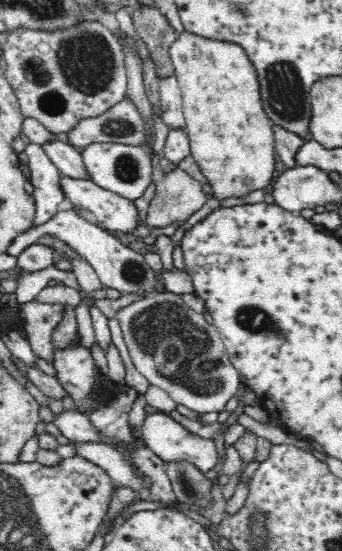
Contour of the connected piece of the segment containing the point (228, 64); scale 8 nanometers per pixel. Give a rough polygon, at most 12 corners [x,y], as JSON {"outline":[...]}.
{"outline":[[234,44],[169,52],[211,194],[171,236],[275,180],[274,123]]}

